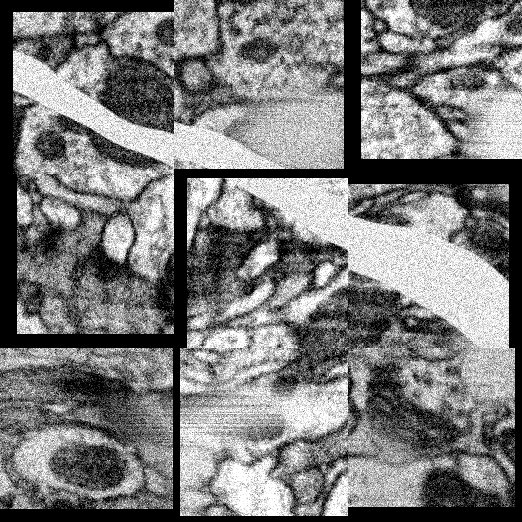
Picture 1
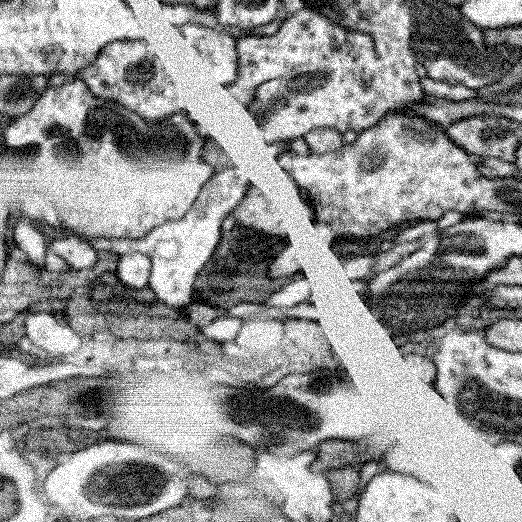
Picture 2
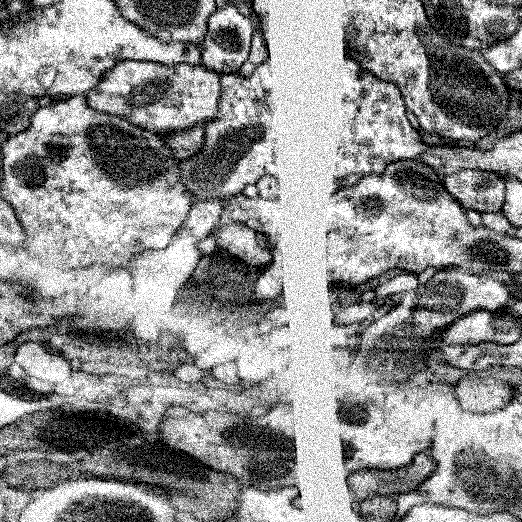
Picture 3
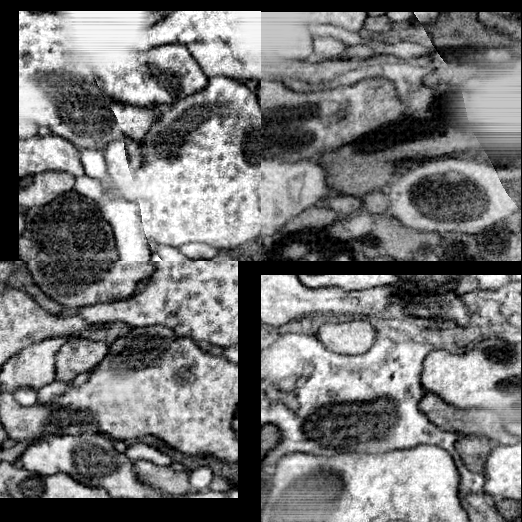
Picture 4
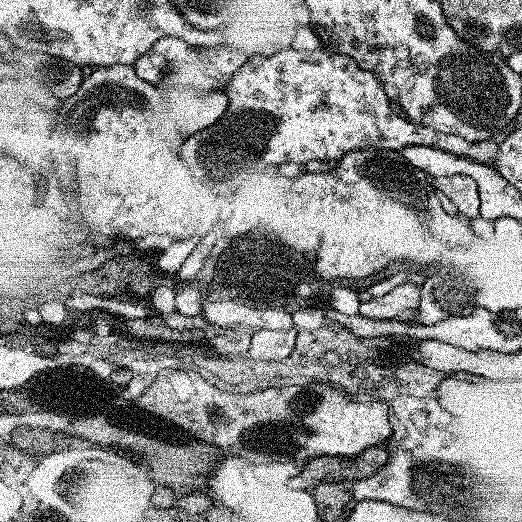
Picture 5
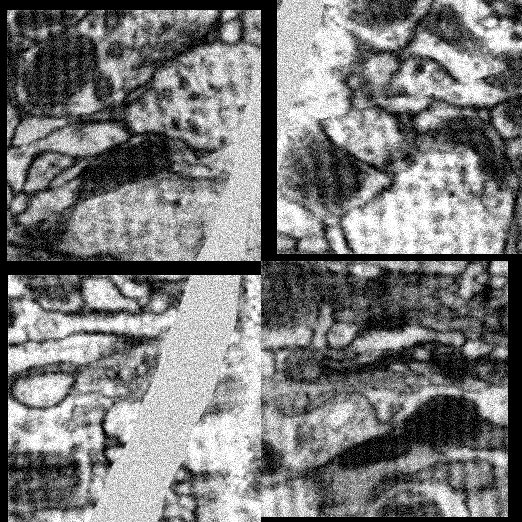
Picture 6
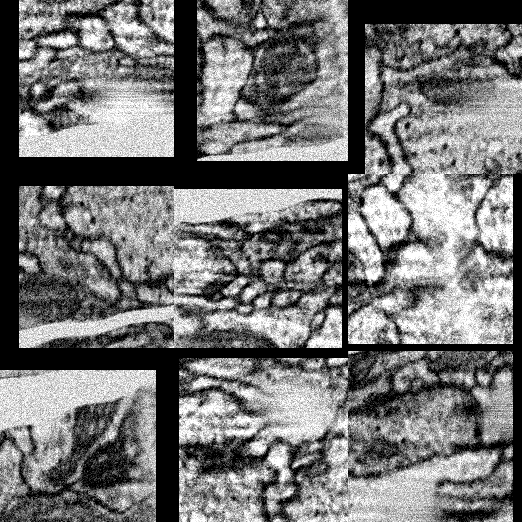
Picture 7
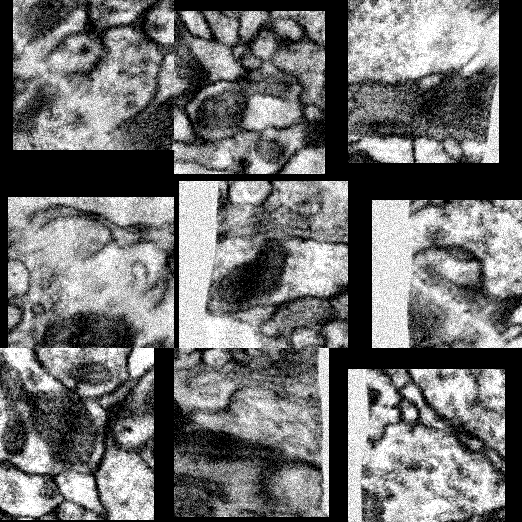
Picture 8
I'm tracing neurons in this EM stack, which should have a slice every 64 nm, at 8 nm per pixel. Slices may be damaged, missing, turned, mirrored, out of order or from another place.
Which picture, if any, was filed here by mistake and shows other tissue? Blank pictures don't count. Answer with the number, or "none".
7

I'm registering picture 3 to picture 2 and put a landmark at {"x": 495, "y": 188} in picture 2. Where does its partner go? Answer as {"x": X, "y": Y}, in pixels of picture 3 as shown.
{"x": 479, "y": 243}

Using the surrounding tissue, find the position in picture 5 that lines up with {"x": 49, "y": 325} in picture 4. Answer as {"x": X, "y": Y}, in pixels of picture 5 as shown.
{"x": 489, "y": 160}

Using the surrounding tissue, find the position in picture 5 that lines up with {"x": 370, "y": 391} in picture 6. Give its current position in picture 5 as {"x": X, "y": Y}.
{"x": 149, "y": 363}

